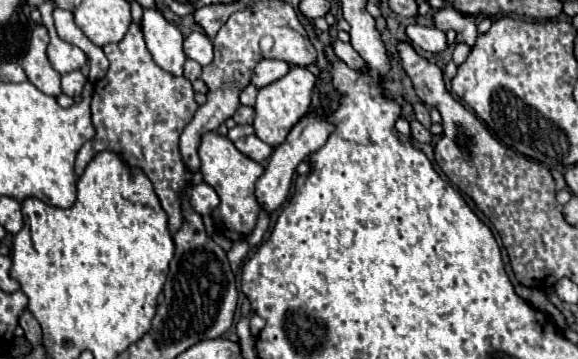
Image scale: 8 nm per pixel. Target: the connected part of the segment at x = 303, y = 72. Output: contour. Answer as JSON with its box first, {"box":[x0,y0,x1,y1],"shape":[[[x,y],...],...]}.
{"box":[254,67,316,147],"shape":[[[292,67],[282,79],[262,87],[256,97],[256,105],[254,105],[254,109],[256,109],[256,119],[254,119],[256,135],[272,147],[278,147],[280,143],[284,143],[288,131],[308,111],[314,83],[316,83],[316,77],[306,67]]]}

